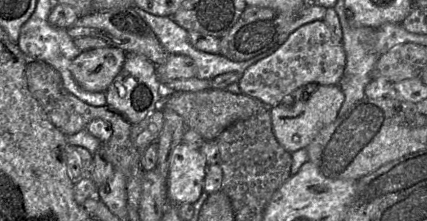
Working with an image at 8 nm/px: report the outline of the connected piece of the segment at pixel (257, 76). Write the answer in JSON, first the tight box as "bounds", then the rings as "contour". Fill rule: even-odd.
{"bounds":[238,20,346,108],"contour":[[[316,20],[293,31],[272,54],[248,67],[238,81],[243,95],[260,100],[269,108],[276,107],[298,88],[308,84],[339,85],[346,67],[342,44],[337,43],[326,23]]]}

